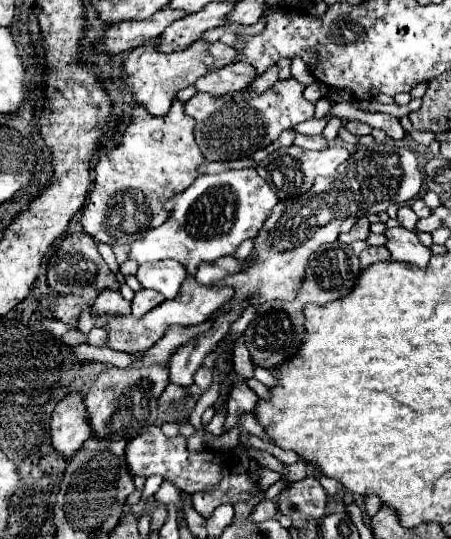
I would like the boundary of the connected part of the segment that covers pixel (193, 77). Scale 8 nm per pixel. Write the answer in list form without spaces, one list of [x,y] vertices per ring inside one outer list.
[[[198,40],[196,44],[180,52],[160,52],[156,46],[146,46],[138,56],[138,50],[134,50],[124,64],[124,76],[128,86],[132,88],[136,102],[144,104],[150,114],[164,116],[170,110],[172,100],[180,90],[184,90],[186,86],[192,86],[200,76],[206,76],[210,72],[210,68],[200,60],[200,56],[206,54],[206,48],[208,48],[208,42]]]

